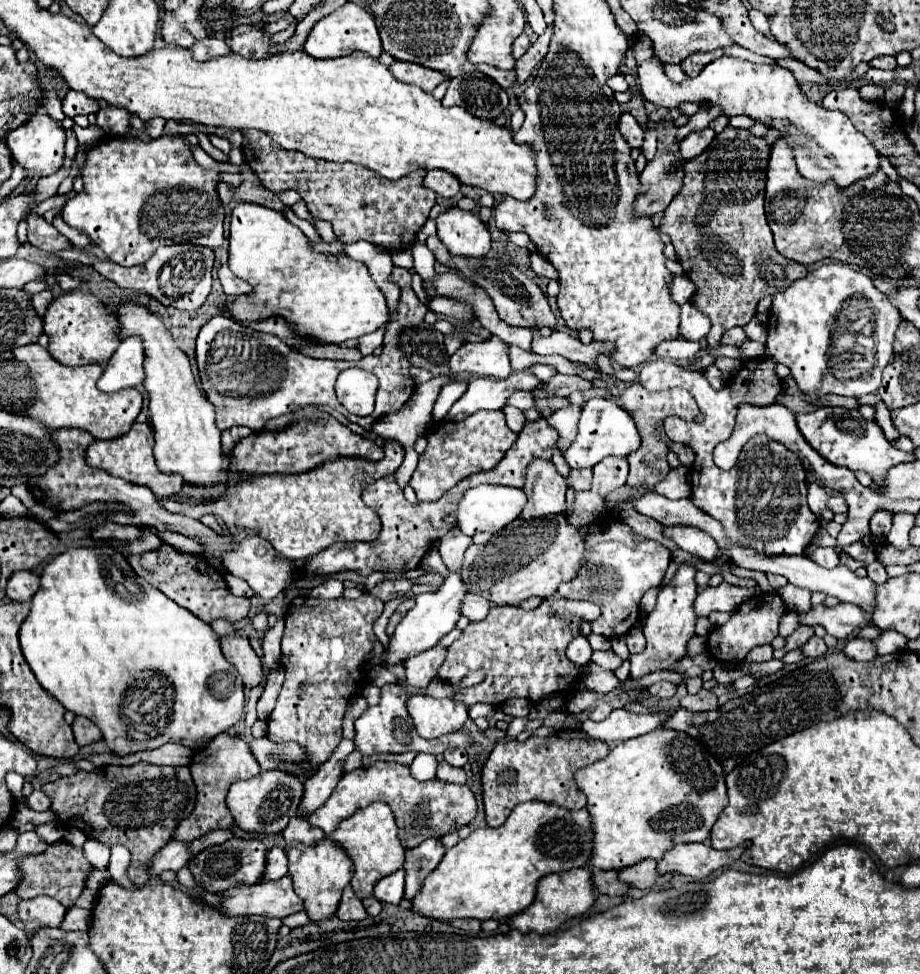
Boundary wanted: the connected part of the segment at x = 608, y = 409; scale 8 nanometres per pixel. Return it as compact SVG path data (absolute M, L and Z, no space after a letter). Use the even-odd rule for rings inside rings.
M589 399L579 419L577 441L563 453L563 457L571 469L585 469L597 465L609 455L627 457L639 445L641 445L641 435L637 431L637 425L623 407L619 407L613 399Z

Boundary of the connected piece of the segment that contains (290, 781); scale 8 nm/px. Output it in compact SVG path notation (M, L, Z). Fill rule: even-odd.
M263 771L253 779L237 781L231 785L227 795L227 807L235 819L235 825L257 839L281 833L287 823L297 815L297 807L303 797L303 783L283 771Z

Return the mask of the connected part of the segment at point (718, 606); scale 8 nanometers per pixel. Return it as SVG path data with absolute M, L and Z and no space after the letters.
M723 581L717 587L707 587L695 599L697 617L707 617L713 611L735 611L743 601L749 599L753 591L747 587L737 587Z

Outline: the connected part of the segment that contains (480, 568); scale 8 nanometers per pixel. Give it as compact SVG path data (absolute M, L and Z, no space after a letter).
M565 515L515 519L491 537L487 545L471 545L461 567L467 593L481 593L493 605L519 605L529 597L551 597L563 581L577 577L585 553L585 535L567 523Z

